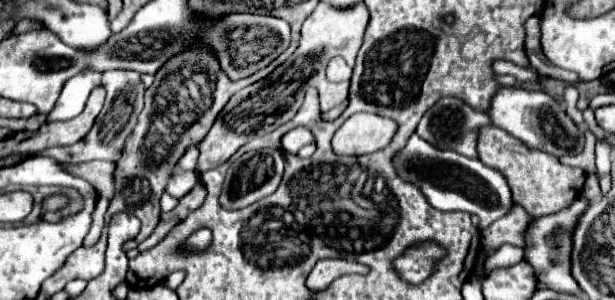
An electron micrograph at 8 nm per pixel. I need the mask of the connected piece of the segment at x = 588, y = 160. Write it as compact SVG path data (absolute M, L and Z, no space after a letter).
M586 131L586 147L580 155L574 157L562 157L564 165L572 165L572 167L580 167L586 173L596 173L596 165L594 165L594 145L596 145L596 137Z

